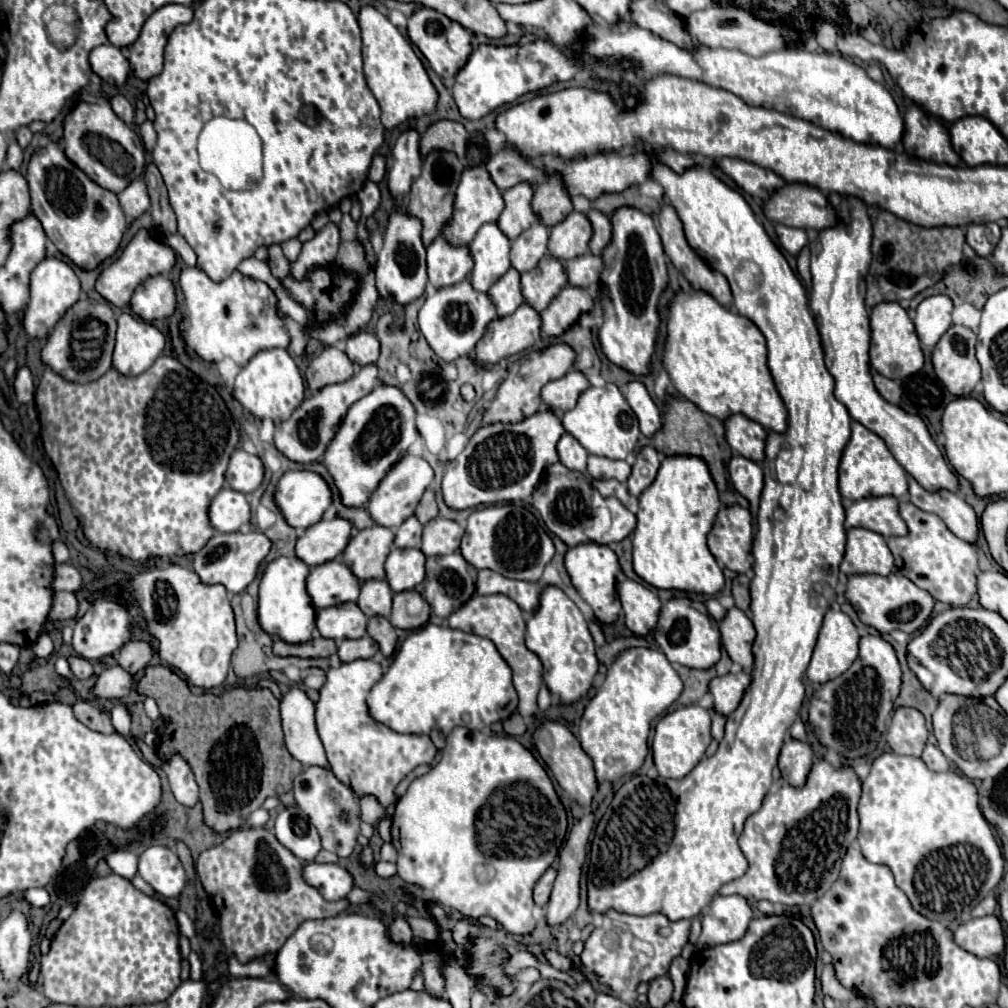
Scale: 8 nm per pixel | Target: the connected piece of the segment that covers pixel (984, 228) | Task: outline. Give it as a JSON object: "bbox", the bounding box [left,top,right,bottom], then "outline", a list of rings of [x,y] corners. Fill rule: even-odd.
{"bbox":[966,223,1000,257],"outline":[[[982,223],[982,225],[968,225],[966,241],[980,257],[988,257],[996,243],[1000,241],[1000,227],[998,223]]]}

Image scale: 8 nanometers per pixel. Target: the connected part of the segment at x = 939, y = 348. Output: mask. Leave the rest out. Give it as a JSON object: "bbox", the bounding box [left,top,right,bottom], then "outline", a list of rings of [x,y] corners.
{"bbox":[932,325,980,395],"outline":[[[952,325],[932,351],[932,363],[944,387],[956,395],[968,395],[980,381],[976,359],[976,335],[962,325]]]}

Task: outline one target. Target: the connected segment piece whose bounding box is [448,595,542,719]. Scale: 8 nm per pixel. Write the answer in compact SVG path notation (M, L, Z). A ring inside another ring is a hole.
M474 595L468 603L464 603L458 611L454 611L448 617L448 625L452 629L460 629L460 631L466 631L466 633L474 633L474 635L486 637L486 639L490 639L496 645L498 653L502 655L502 659L512 669L514 687L516 687L518 697L520 697L520 705L518 705L520 715L526 717L526 719L532 717L538 711L536 695L538 695L538 687L540 687L540 681L542 681L542 663L524 645L526 623L524 623L520 607L510 597L506 597L506 595L486 595L486 597Z

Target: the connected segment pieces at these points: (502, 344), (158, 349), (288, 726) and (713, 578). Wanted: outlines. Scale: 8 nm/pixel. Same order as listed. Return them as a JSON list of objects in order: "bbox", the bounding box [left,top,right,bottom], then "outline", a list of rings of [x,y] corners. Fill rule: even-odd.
[{"bbox":[476,303,540,365],"outline":[[[522,303],[512,315],[490,321],[486,333],[476,345],[476,361],[494,365],[502,357],[520,353],[540,339],[540,331],[540,313],[528,303]]]},{"bbox":[112,313,166,375],"outline":[[[122,313],[118,317],[112,365],[122,375],[140,375],[160,357],[164,343],[166,339],[158,327],[152,327],[132,313]]]},{"bbox":[280,687,328,767],"outline":[[[290,687],[280,701],[282,729],[286,737],[286,747],[294,759],[302,765],[328,767],[324,747],[318,739],[314,725],[314,703],[298,687]]]},{"bbox":[626,447,724,595],"outline":[[[644,447],[636,457],[626,487],[632,497],[640,497],[638,525],[632,535],[634,571],[638,577],[656,589],[704,595],[722,591],[724,573],[706,543],[720,511],[718,491],[706,463],[698,457],[666,457],[660,465],[656,449]]]}]

